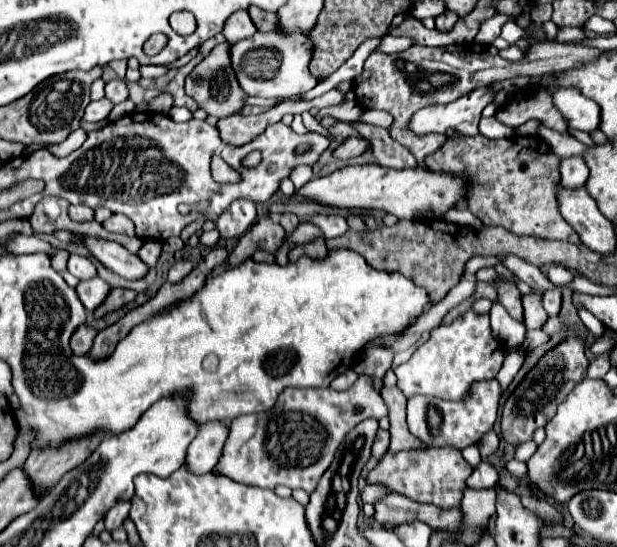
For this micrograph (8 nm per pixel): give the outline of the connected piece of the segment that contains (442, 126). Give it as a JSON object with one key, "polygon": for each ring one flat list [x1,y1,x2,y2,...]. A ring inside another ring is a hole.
{"polygon":[[483,86,455,102,449,102,447,106,427,106,411,118,409,128,417,134,427,132,445,134,447,130,457,130,463,136,475,136,479,134,477,124,481,120,481,110,495,100,497,92,499,90,491,86]]}

